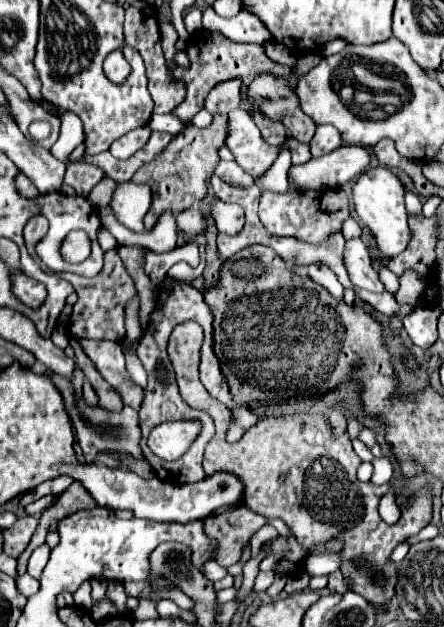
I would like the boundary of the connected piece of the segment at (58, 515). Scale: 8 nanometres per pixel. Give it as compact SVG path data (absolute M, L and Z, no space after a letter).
M73 482L59 498L53 506L49 506L41 518L39 518L39 524L37 524L37 530L35 534L31 536L31 542L29 546L25 548L25 552L17 558L19 562L19 574L25 574L27 572L27 560L31 556L31 552L37 548L37 546L43 546L45 544L45 536L49 532L49 526L57 520L63 520L65 516L77 512L77 510L89 510L89 508L95 508L95 500L93 496L89 496L89 492L79 484L79 482Z

